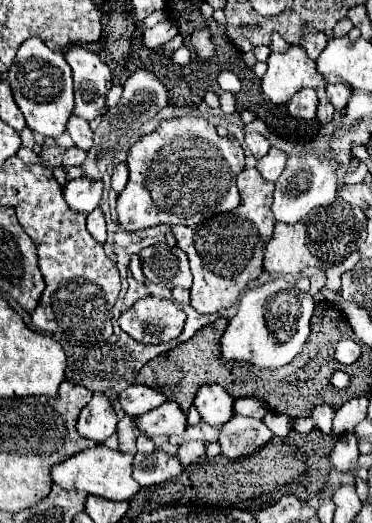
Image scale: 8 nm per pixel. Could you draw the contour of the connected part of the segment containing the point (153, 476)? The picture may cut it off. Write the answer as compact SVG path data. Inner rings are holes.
M154 450L152 454L134 456L134 480L140 486L164 484L182 472L182 464L174 454Z

